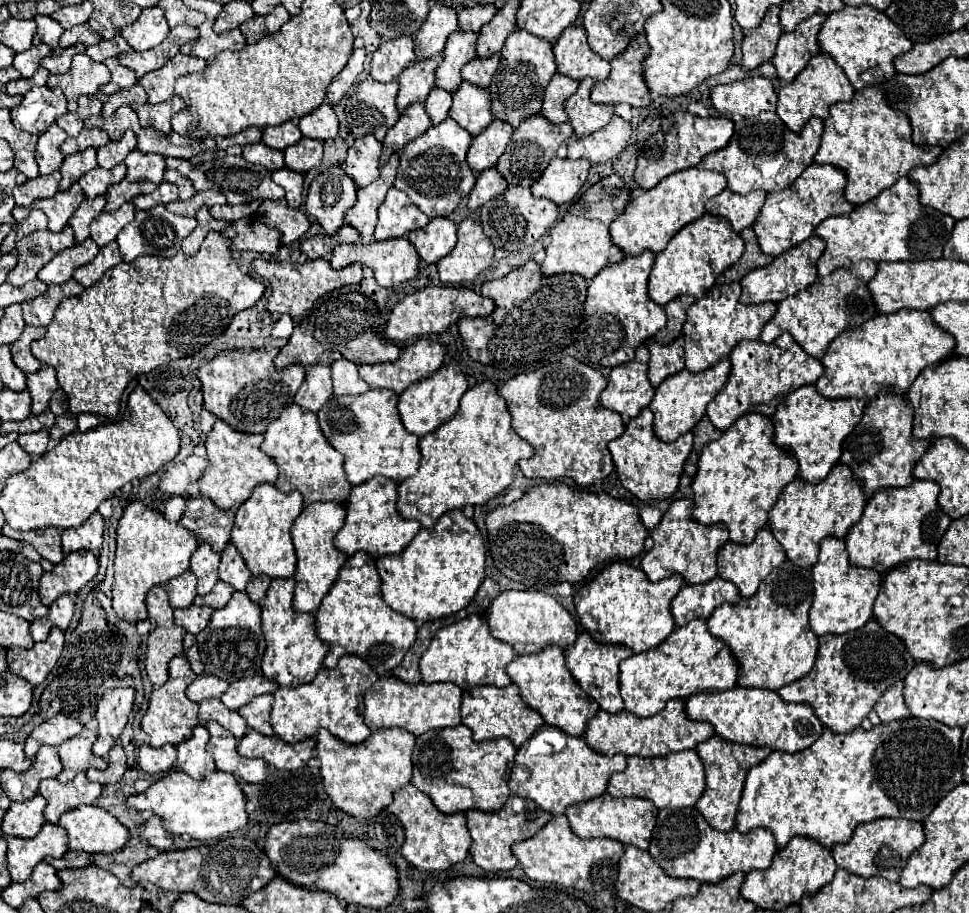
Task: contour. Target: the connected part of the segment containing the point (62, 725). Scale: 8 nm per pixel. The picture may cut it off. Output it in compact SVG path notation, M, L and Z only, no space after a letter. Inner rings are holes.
M55 715L49 721L41 723L39 727L35 727L31 731L31 735L25 739L25 755L29 759L33 759L33 755L37 753L39 747L43 745L53 745L59 747L61 743L65 743L67 739L79 735L83 729L83 725L79 721L75 721L73 717L65 717L65 715Z

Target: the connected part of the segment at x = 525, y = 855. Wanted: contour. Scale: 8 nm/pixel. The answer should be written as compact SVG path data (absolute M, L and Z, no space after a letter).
M561 815L549 819L549 823L535 837L515 843L511 851L531 881L573 887L585 893L601 893L603 889L613 887L617 881L617 863L623 855L623 845L613 839L577 839L567 817Z

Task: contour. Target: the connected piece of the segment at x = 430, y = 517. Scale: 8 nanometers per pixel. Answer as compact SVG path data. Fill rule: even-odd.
M483 381L467 389L467 393L461 397L461 405L455 417L419 441L419 469L413 477L401 481L397 489L397 511L403 519L415 519L421 523L421 527L431 529L435 527L437 519L447 511L463 509L465 505L483 505L511 485L511 481L515 479L517 461L529 459L533 455L533 447L513 431L509 409L505 409L505 401L495 393L495 389L497 387L491 381Z

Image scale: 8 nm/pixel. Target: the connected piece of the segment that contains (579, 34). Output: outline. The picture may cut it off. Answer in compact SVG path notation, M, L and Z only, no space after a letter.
M567 27L561 33L561 39L553 45L553 55L557 63L557 73L567 75L575 81L581 81L585 77L603 81L605 77L609 77L609 63L597 59L597 55L589 51L583 27Z

